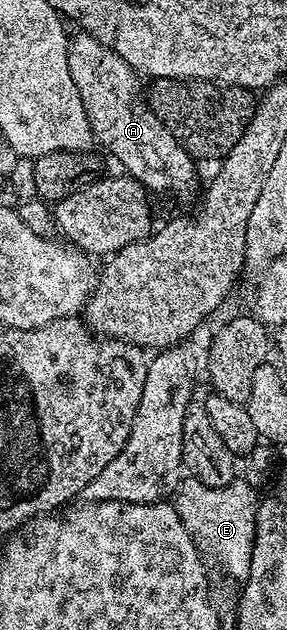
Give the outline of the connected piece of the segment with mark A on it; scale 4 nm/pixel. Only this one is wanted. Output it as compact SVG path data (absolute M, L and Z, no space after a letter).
M71 35L66 46L68 74L72 74L72 82L76 82L94 140L102 143L122 163L121 171L125 175L134 177L151 193L171 192L182 196L192 191L198 180L195 157L190 156L184 146L168 134L164 122L156 118L144 99L144 84L138 73L94 36L77 35Z

